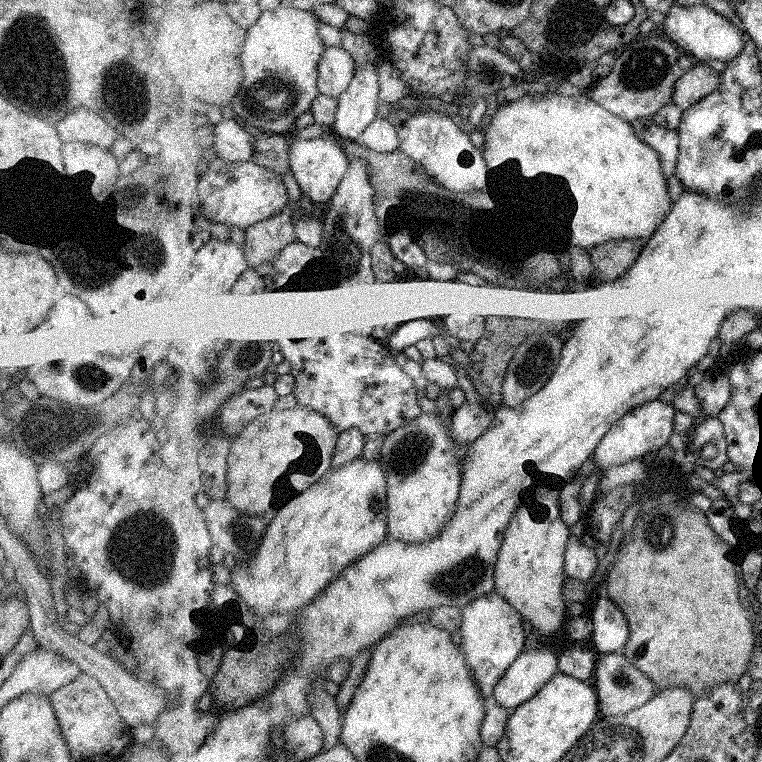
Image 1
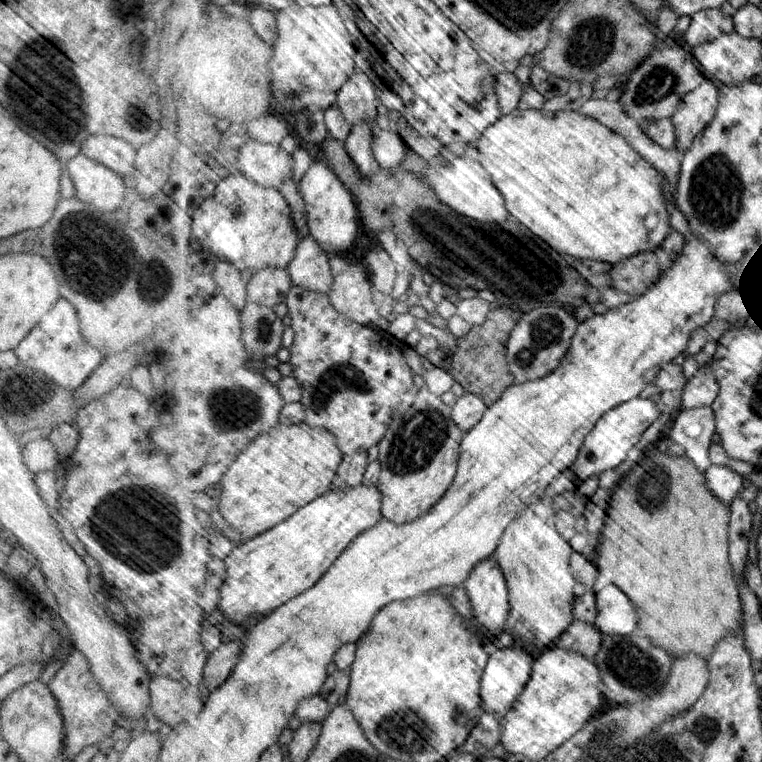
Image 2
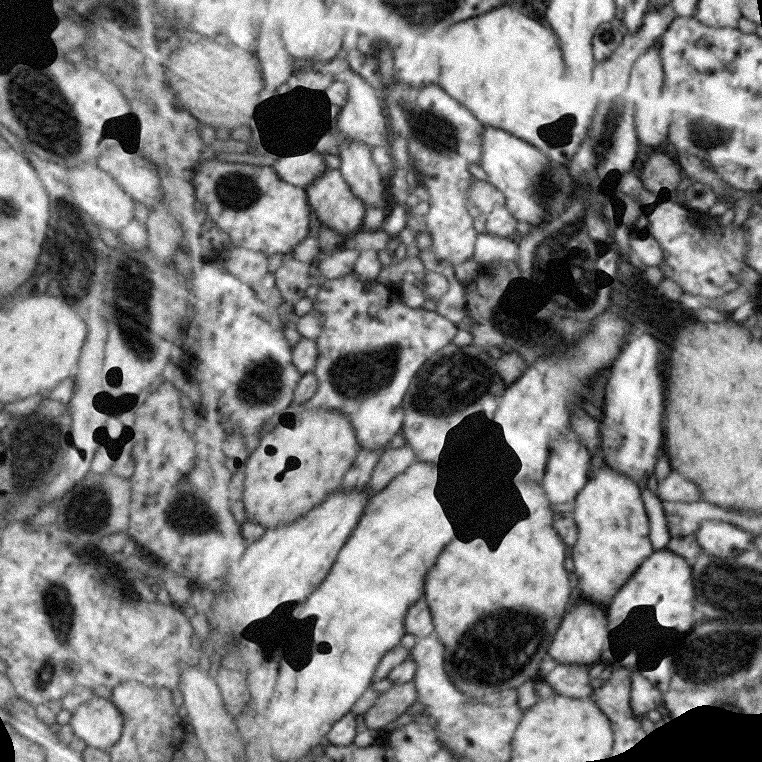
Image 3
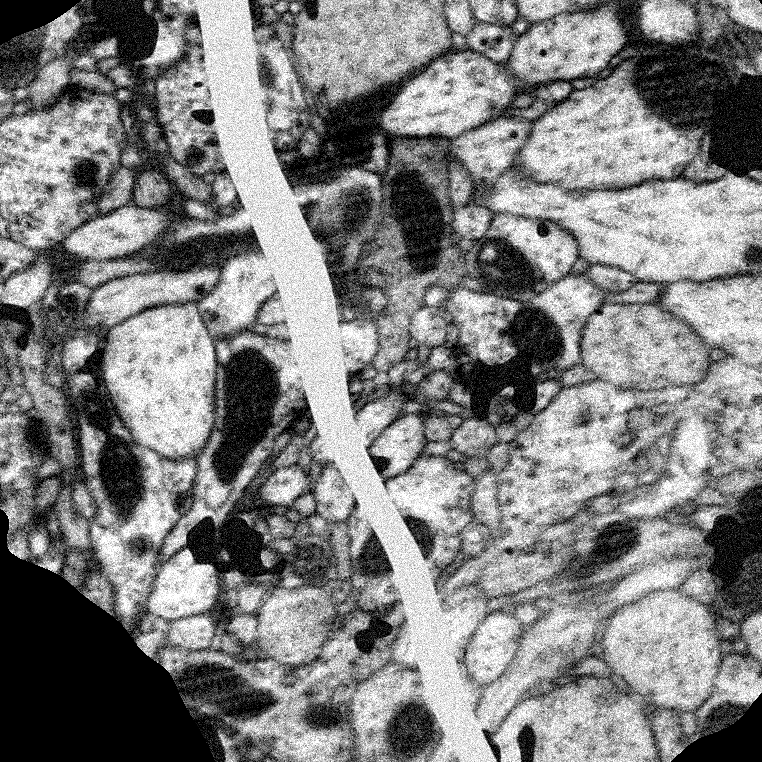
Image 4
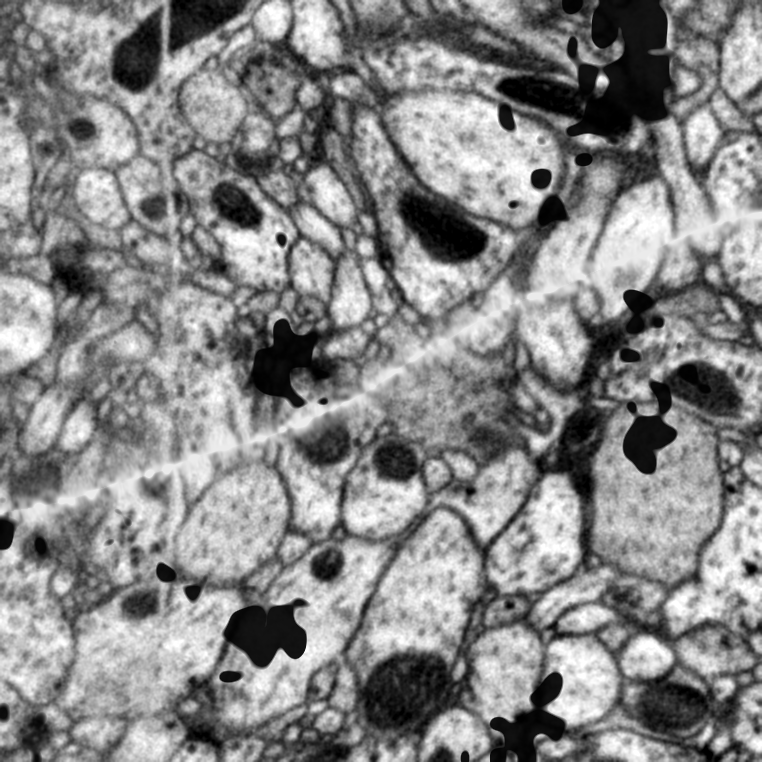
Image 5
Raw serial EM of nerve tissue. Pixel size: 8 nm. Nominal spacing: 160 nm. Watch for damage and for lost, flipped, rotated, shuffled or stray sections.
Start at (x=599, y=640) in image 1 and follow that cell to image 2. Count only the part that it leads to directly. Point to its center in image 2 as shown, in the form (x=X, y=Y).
(x=617, y=616)

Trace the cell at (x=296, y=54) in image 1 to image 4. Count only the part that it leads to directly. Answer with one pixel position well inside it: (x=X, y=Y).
(x=188, y=581)

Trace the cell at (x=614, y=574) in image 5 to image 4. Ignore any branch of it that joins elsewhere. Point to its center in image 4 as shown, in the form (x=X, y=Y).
(x=494, y=40)

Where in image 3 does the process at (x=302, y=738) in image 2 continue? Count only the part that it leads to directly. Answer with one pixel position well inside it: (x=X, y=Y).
(x=392, y=705)

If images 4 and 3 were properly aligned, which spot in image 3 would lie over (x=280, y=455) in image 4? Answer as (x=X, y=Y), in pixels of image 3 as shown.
(x=380, y=140)

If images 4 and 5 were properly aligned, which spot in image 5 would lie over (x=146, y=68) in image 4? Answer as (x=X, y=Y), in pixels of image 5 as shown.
(x=754, y=352)

